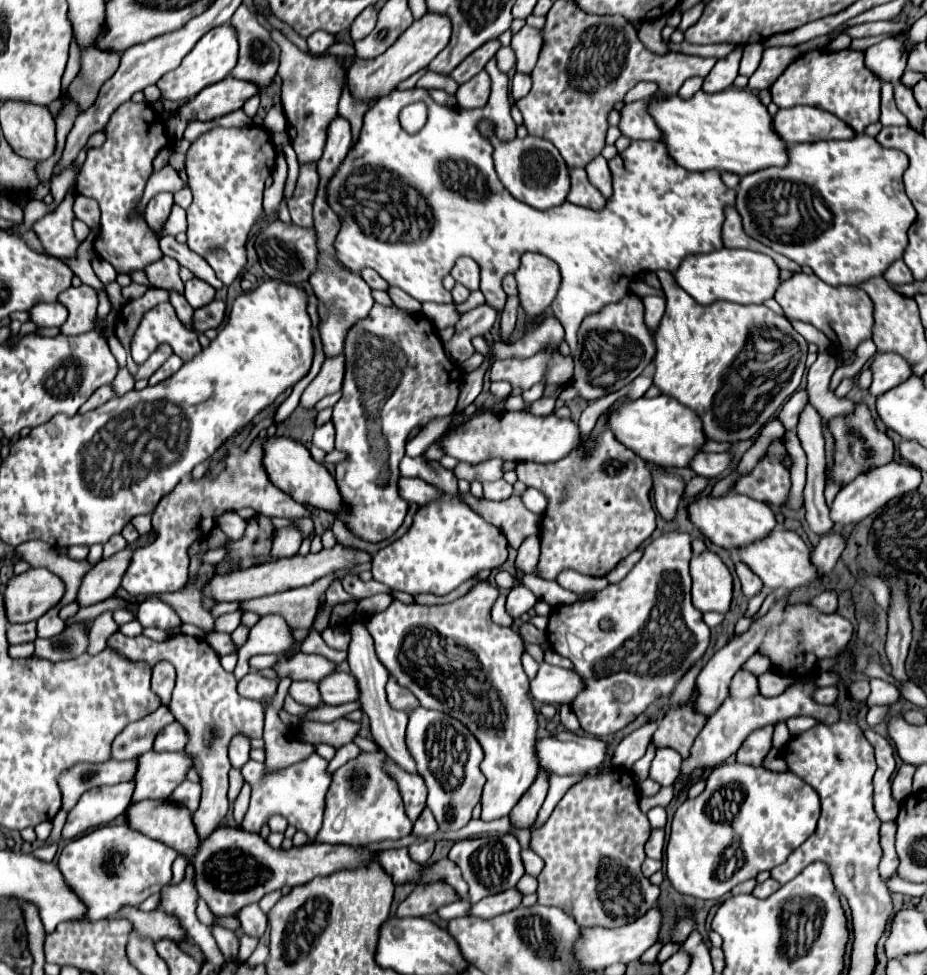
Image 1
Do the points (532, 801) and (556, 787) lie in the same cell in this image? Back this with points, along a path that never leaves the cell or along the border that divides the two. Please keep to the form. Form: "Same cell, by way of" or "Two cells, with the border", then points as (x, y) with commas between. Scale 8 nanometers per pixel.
Two cells, with the border (533, 828), (533, 826), (536, 824), (538, 813), (540, 812), (542, 805), (544, 804), (548, 792), (549, 774)

